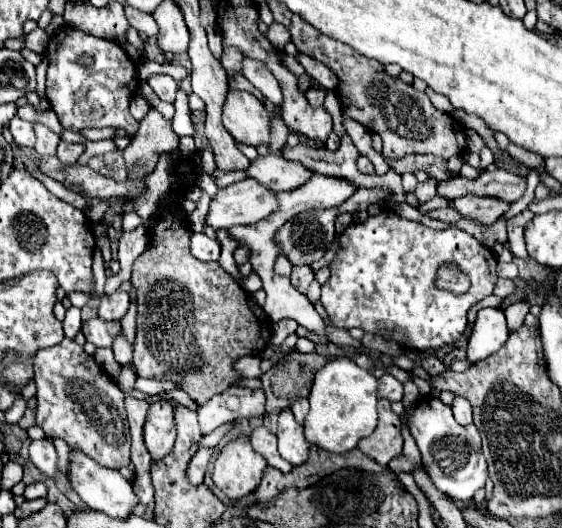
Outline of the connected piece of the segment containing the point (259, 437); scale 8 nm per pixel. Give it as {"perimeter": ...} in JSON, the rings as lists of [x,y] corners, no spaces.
{"perimeter":[[[266,426],[254,428],[252,434],[250,434],[250,442],[252,442],[254,450],[266,458],[268,466],[278,468],[280,472],[290,472],[290,470],[292,470],[290,462],[286,462],[286,460],[278,454],[278,448],[276,448],[276,436],[274,436]]]}

